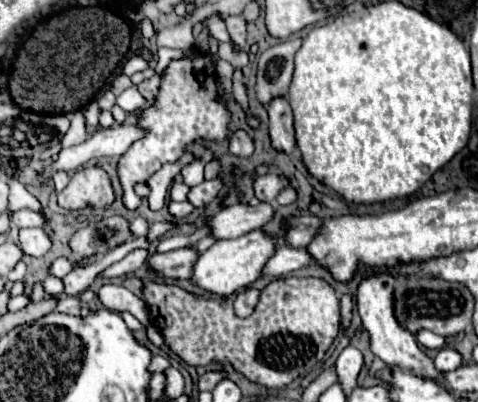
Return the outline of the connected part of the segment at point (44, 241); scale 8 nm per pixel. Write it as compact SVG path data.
M20 228L18 238L24 254L42 258L50 250L50 238L42 228Z

